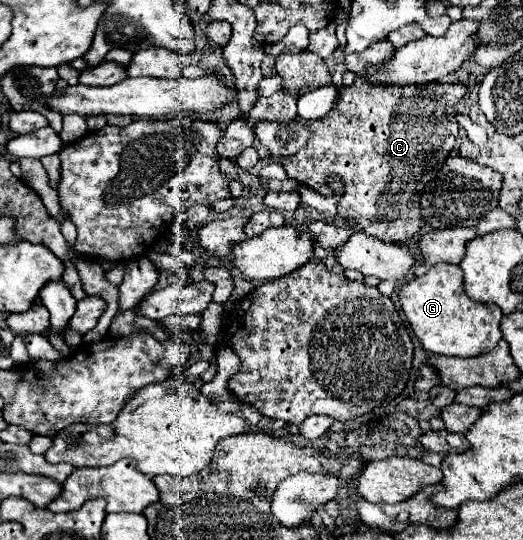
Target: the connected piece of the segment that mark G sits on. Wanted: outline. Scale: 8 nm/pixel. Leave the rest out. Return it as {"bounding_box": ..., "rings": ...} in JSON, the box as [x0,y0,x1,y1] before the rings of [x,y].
{"bounding_box":[399,265,503,357],"rings":[[[433,265],[433,269],[429,269],[423,277],[415,277],[401,287],[399,301],[417,339],[425,351],[433,355],[479,357],[481,353],[489,353],[489,349],[493,349],[503,337],[499,329],[503,319],[501,309],[497,309],[497,305],[483,305],[465,295],[463,271],[459,265]]]}

